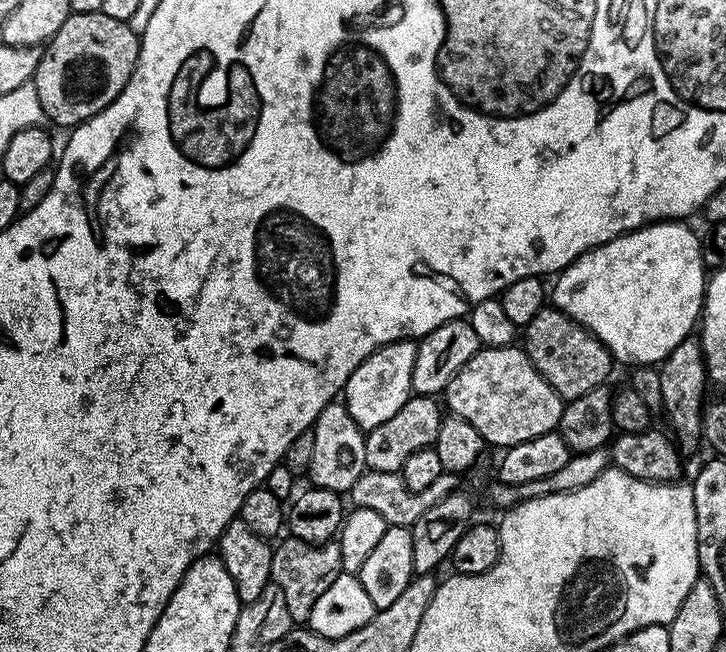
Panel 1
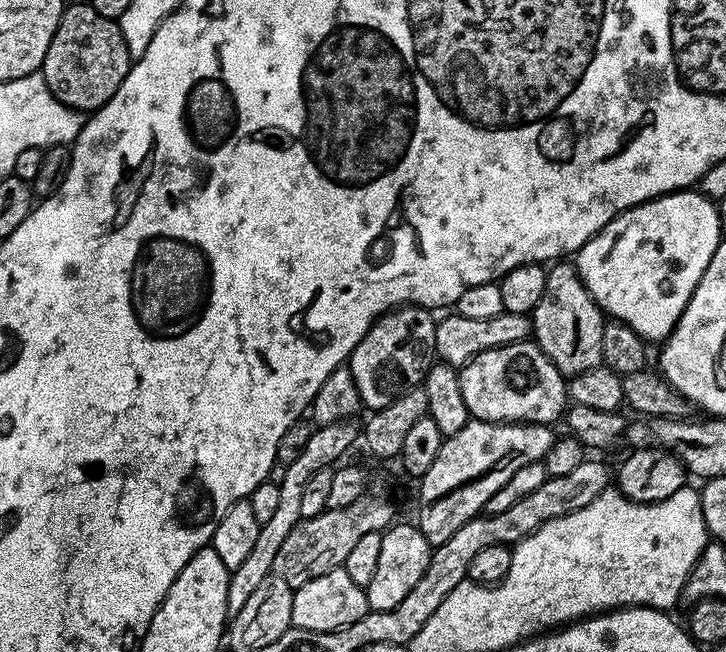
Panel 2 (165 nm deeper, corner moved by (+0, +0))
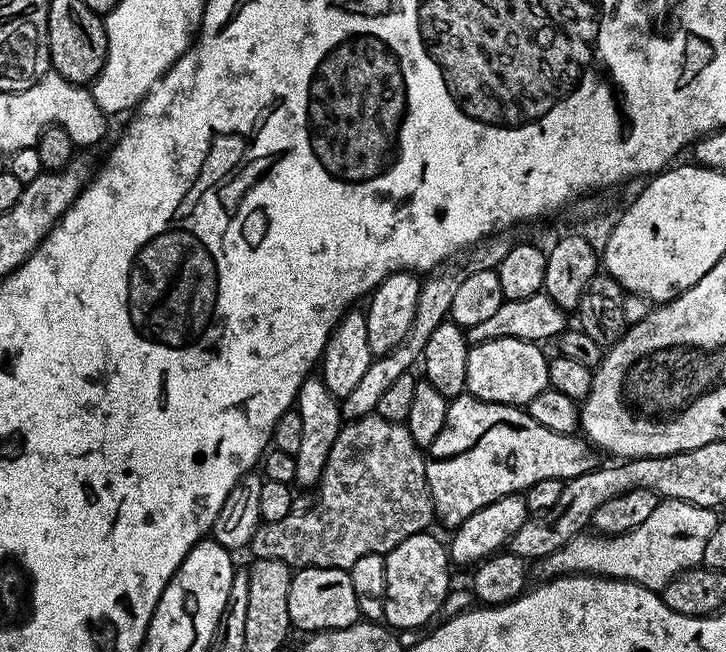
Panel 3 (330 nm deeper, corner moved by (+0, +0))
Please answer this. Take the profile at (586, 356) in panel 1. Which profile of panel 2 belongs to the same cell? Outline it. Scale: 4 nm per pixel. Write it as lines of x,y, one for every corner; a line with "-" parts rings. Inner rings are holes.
556,262
546,271
546,290
538,306
530,314
531,335
534,343
554,362
565,378
594,370
604,363
602,358
602,330
606,323
605,313
596,304
596,299
584,289
580,271
575,263

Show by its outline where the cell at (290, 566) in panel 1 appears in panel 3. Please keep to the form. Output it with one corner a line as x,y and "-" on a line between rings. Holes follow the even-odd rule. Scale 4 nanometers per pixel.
375,414
347,421
341,427
338,438
334,438
334,446
330,446
330,458
326,458
326,470
322,470
322,478
318,485
320,497
318,495
315,497
314,503
310,508
297,511
295,514
282,518
278,522
261,523
260,529
254,534
250,545
250,552
253,552
251,555
257,560
281,560
283,564
287,564
293,570
302,568
349,569
354,566
354,562
358,562
358,558
366,558
366,554
386,554
390,550
394,550
394,546
398,546
398,542
402,542
402,538
410,538
410,534
418,534
425,531
429,527
428,523
433,523
432,495
426,482
425,459
425,453
414,442
414,438
410,438
410,430
407,423
395,424

